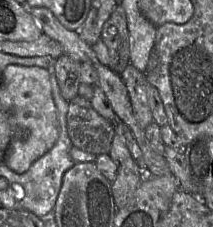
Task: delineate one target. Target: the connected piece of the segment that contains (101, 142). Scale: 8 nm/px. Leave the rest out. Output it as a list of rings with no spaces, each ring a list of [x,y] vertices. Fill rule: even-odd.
[[[80,95],[68,105],[67,127],[73,146],[95,155],[109,154],[115,136],[114,123],[101,116],[91,101]]]

